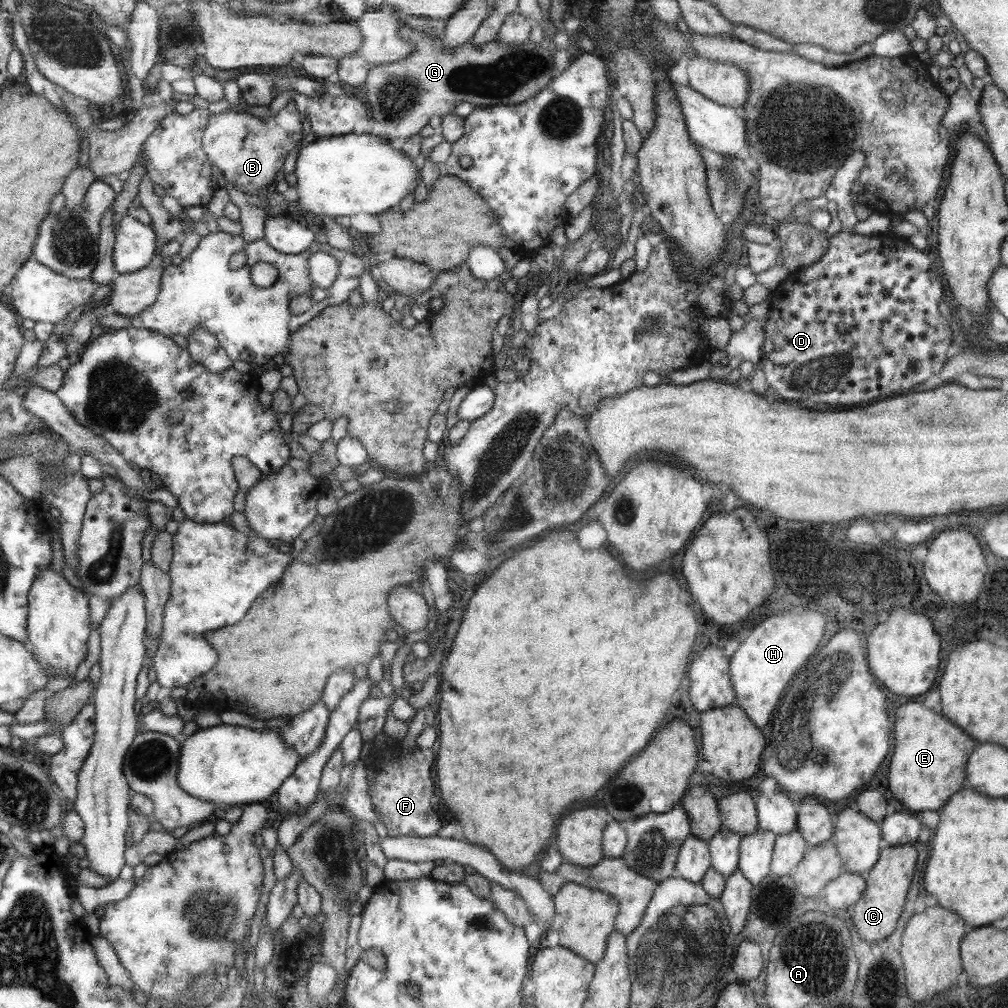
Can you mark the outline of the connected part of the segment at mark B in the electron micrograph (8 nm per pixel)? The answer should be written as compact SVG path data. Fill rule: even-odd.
M294 98L283 108L269 112L265 117L258 118L246 111L225 110L219 114L206 115L204 132L200 140L205 160L217 166L225 184L237 188L246 195L257 194L265 190L265 212L267 217L280 215L291 202L275 191L275 174L281 170L281 165L288 152L297 148L301 140L301 116Z

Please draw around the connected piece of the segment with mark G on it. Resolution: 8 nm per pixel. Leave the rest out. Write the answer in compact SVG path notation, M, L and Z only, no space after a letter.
M409 26L397 28L402 40L412 44L412 50L405 56L387 64L375 64L367 70L361 94L367 97L372 120L383 125L388 141L398 144L409 136L417 135L431 116L450 114L460 102L470 102L474 107L493 107L497 105L519 104L537 92L543 91L553 80L553 54L545 45L537 45L529 40L517 44L502 44L497 40L481 45L471 45L470 40L453 51L443 48L440 39L433 35L413 30Z

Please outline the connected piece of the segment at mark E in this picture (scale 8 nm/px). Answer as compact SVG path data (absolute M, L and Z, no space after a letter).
M907 702L897 708L893 716L895 746L891 754L891 794L897 802L913 812L938 811L948 799L962 790L965 780L965 762L973 751L973 738L961 728L949 724L945 716L939 716L923 704Z

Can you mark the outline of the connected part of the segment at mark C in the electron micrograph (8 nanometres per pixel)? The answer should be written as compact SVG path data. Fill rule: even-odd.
M913 844L901 846L884 845L880 851L880 858L865 875L863 895L850 907L851 922L861 937L868 942L885 940L896 928L899 912L903 910L907 889L913 878L917 852Z

